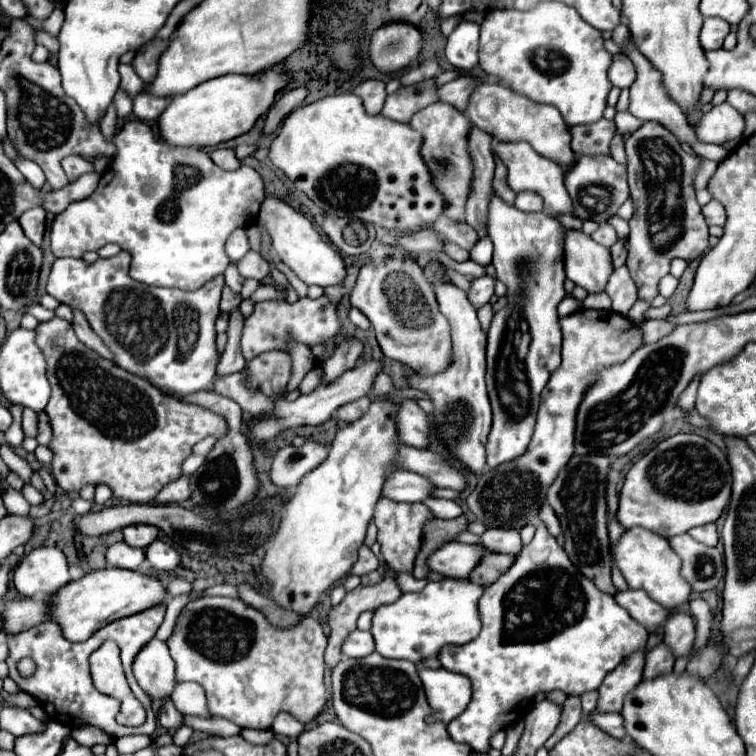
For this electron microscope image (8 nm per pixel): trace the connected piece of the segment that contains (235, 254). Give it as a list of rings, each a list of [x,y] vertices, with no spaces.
[[[242,229],[242,231],[234,231],[234,235],[230,235],[230,239],[226,241],[226,253],[228,253],[230,261],[236,263],[236,261],[242,259],[248,251],[250,251],[250,245],[248,245],[248,239],[246,239],[244,229]]]

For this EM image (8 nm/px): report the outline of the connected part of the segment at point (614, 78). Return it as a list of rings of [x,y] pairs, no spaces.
[[[622,53],[614,55],[610,71],[608,71],[608,77],[610,77],[610,81],[612,81],[614,87],[628,89],[636,81],[634,63],[630,59],[626,59],[626,55],[622,55]]]

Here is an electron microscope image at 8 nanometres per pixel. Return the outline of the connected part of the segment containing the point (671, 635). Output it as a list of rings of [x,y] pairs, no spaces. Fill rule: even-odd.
[[[672,613],[670,619],[664,625],[664,643],[668,643],[676,657],[686,655],[692,649],[694,637],[696,637],[696,625],[692,615],[688,613]]]

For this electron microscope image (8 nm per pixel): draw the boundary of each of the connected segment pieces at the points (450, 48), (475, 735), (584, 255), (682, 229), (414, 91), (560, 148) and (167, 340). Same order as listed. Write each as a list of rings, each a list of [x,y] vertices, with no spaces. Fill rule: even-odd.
[[[462,21],[450,33],[444,55],[450,65],[462,71],[470,71],[478,65],[478,33],[480,25],[474,21]]]
[[[540,523],[534,539],[518,553],[512,567],[492,583],[480,599],[482,631],[466,645],[444,645],[438,653],[442,667],[454,673],[468,673],[472,679],[472,701],[462,715],[448,723],[448,733],[458,743],[470,743],[474,751],[488,753],[490,737],[516,723],[536,693],[562,691],[566,695],[582,695],[586,691],[596,691],[604,677],[620,665],[620,661],[646,645],[648,631],[630,615],[624,607],[614,603],[612,595],[606,595],[590,583],[578,569],[570,563],[566,551],[558,547],[556,539],[548,533],[546,525]]]
[[[574,229],[564,233],[564,271],[570,281],[582,285],[588,293],[604,291],[612,275],[610,251],[592,241],[590,235]]]
[[[644,123],[636,133],[632,133],[626,139],[626,155],[628,155],[628,185],[630,185],[630,197],[634,201],[634,215],[628,221],[630,223],[630,235],[626,239],[628,243],[628,259],[626,267],[630,271],[630,277],[638,285],[638,297],[644,301],[652,301],[658,293],[658,281],[668,275],[670,261],[680,257],[686,261],[692,261],[708,249],[708,225],[702,215],[702,207],[696,201],[694,193],[694,177],[700,167],[700,159],[696,155],[686,153],[680,147],[680,141],[660,123]]]
[[[434,79],[418,83],[414,87],[400,87],[394,95],[388,95],[382,115],[398,123],[410,123],[412,115],[436,101]]]
[[[478,83],[470,95],[464,115],[474,127],[486,131],[496,141],[526,141],[534,147],[534,151],[546,155],[548,159],[554,159],[564,169],[576,161],[574,153],[570,151],[568,125],[564,123],[560,111],[552,105],[542,105],[528,99],[526,95],[514,93],[500,83]]]
[[[120,251],[116,257],[98,259],[94,263],[72,257],[56,259],[46,291],[60,303],[86,315],[94,333],[110,347],[110,351],[114,351],[114,355],[118,355],[118,365],[122,369],[178,395],[188,395],[198,389],[214,389],[216,393],[234,399],[244,409],[244,413],[250,413],[254,417],[270,415],[274,411],[274,401],[258,389],[248,389],[244,385],[242,373],[216,377],[218,351],[214,323],[220,315],[218,305],[224,287],[224,275],[214,277],[196,291],[182,291],[166,287],[146,287],[138,281],[132,281],[128,275],[128,267],[128,251]],[[176,323],[182,323],[182,353],[180,331]]]

